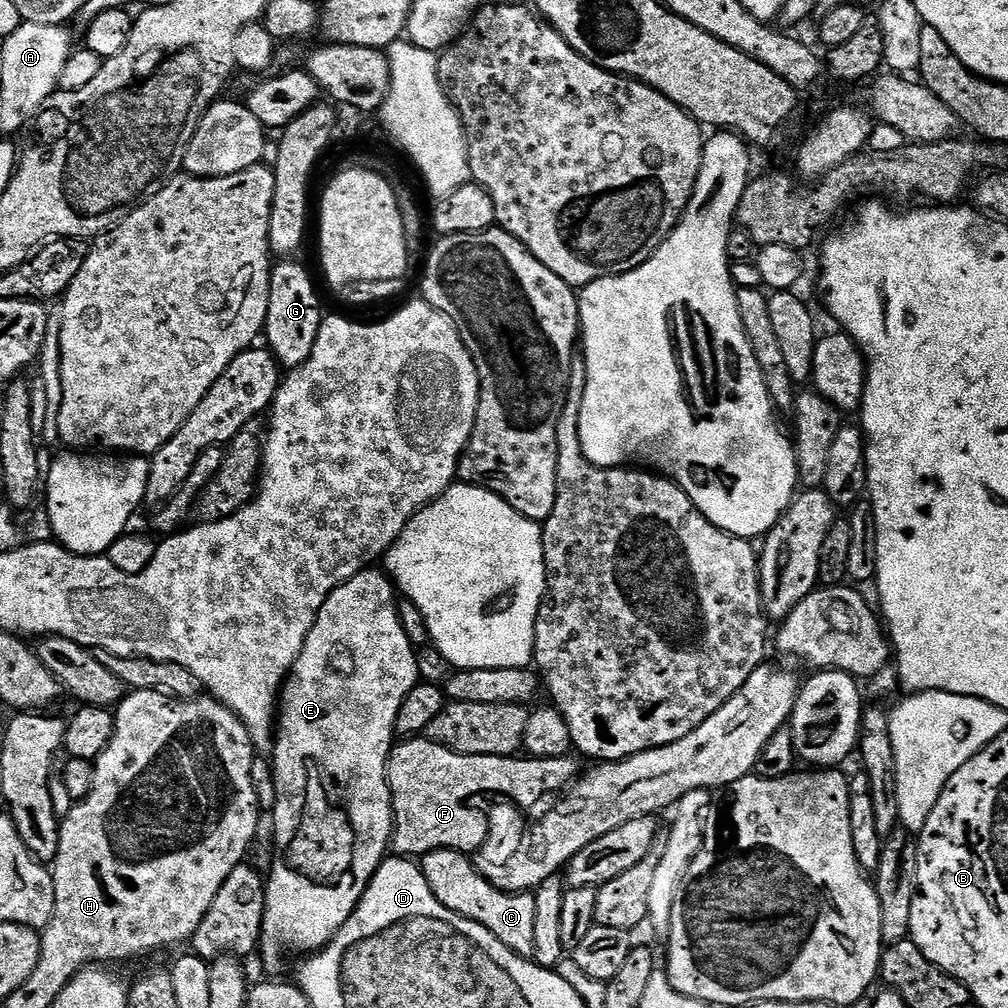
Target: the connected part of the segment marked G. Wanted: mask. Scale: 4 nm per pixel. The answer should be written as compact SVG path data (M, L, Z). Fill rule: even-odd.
M288 258L273 267L270 302L263 330L263 335L268 336L267 347L284 370L302 367L310 358L310 354L314 354L314 342L318 338L322 319L316 284L312 281L311 274L294 261L295 259Z

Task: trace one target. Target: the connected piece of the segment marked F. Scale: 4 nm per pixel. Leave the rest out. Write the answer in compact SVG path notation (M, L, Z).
M408 738L393 747L388 758L388 785L392 795L391 851L400 858L422 858L428 852L449 848L455 852L475 854L488 839L490 821L484 812L472 808L475 796L509 796L516 804L528 808L547 792L567 789L577 779L576 764L571 755L534 760L523 755L463 756L449 748L438 746L427 738Z

